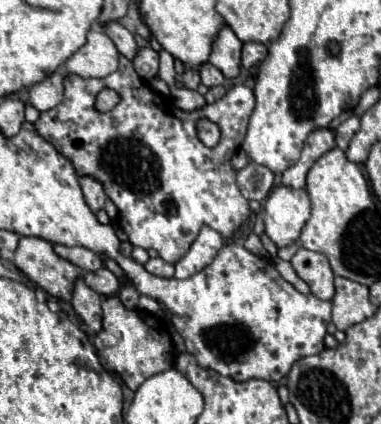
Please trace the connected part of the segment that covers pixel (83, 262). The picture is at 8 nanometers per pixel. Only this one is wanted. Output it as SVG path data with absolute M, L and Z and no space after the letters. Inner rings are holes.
M54 244L54 252L64 258L64 260L70 260L72 264L76 264L78 268L82 268L84 272L94 272L98 268L102 268L102 260L98 254L94 254L92 250L84 248L84 246L62 246L62 244Z

